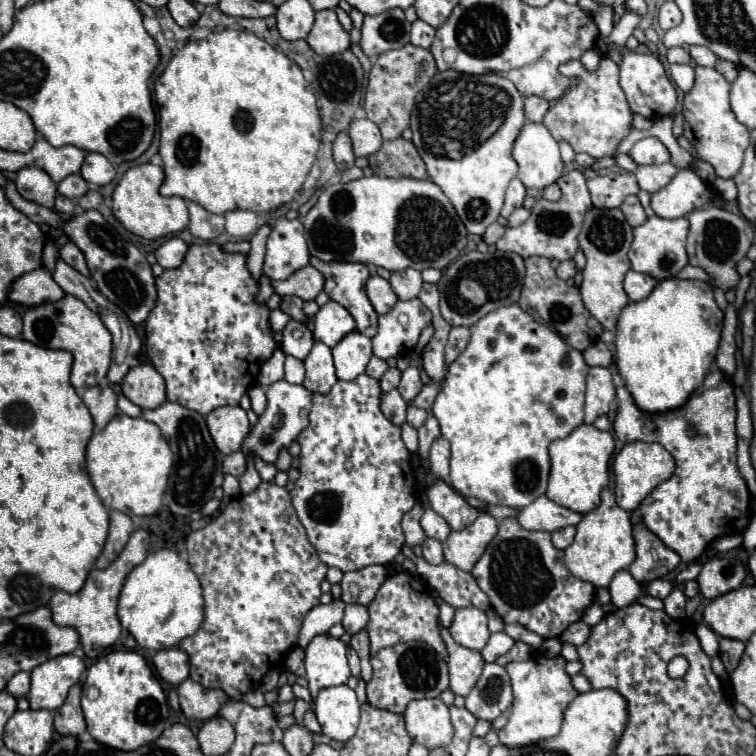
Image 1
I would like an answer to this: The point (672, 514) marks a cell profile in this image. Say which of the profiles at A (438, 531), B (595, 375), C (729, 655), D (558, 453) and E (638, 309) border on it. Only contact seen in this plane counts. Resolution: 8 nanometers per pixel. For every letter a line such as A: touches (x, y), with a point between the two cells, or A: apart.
A: apart
B: touches (615, 393)
C: apart
D: touches (614, 437)
E: touches (665, 410)

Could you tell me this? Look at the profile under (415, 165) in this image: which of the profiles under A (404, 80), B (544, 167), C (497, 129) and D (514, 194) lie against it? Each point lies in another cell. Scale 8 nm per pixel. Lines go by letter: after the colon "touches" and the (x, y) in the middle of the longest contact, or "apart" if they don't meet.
A: touches (392, 139)
B: apart
C: touches (420, 158)
D: apart

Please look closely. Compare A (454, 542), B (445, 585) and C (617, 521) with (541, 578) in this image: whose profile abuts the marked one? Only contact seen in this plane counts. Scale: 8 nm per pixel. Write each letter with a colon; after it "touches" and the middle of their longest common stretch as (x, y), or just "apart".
A: touches (486, 547)
B: touches (481, 589)
C: touches (573, 574)

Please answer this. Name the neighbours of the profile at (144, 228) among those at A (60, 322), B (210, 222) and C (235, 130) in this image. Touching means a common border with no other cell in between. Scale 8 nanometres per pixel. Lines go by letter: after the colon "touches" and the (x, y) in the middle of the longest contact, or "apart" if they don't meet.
A: apart
B: touches (187, 213)
C: touches (162, 183)

